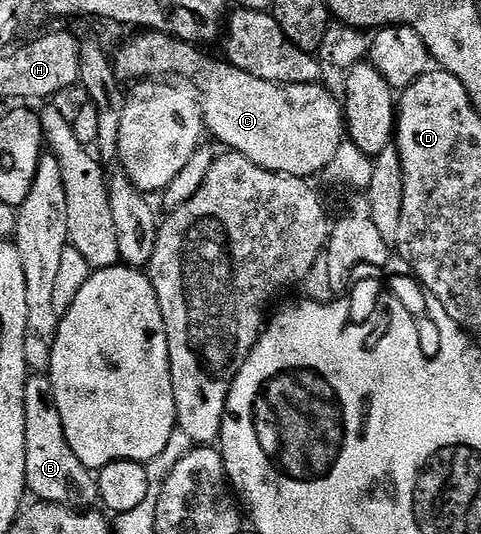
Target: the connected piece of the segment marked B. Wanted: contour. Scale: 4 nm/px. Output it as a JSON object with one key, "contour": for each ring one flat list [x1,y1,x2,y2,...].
{"contour":[[30,376,26,380,24,400,24,420,26,421,26,488,35,499,52,505,71,508,90,508,99,501,97,477,76,460,76,452,64,436,64,424,54,403,54,393,49,377]]}

